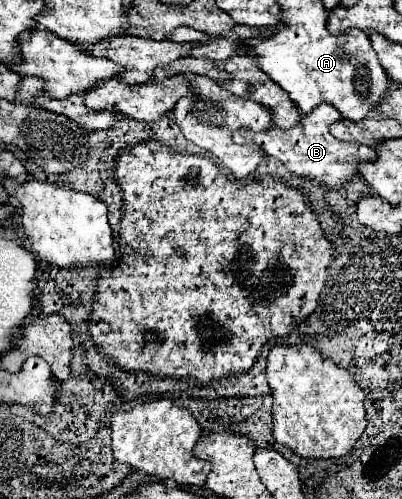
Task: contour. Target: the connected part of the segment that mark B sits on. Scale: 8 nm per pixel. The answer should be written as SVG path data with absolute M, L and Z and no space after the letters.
M322 102L312 110L312 114L302 114L300 122L290 130L270 128L262 132L252 132L254 142L272 158L280 160L290 172L316 180L318 184L324 184L328 188L338 188L346 180L350 180L354 174L358 174L358 148L354 142L340 142L330 134L330 124L340 120L342 116L334 110L334 106L328 106L328 102Z

